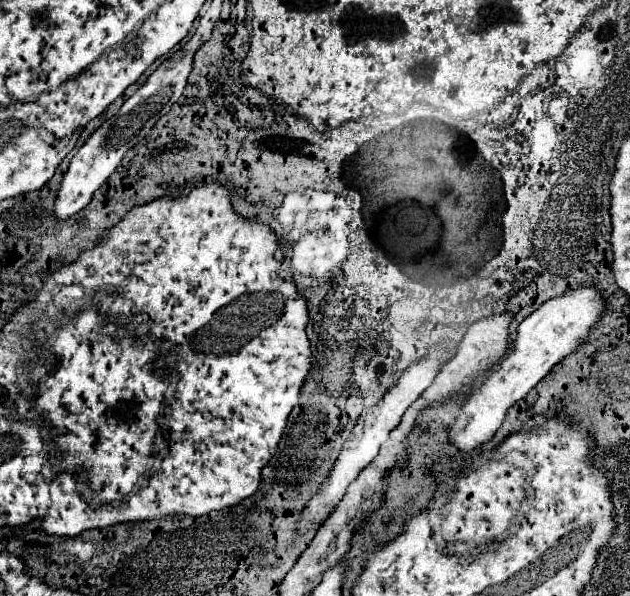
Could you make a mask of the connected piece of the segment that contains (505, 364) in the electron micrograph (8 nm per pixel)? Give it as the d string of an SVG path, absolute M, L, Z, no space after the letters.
M589 282L581 288L567 290L565 294L543 302L531 316L527 316L517 328L513 352L499 364L499 370L491 374L479 390L473 390L467 404L463 406L463 412L449 426L449 434L455 446L467 452L491 440L497 428L503 424L507 408L525 398L527 392L539 380L543 380L555 364L559 364L563 358L577 352L577 348L585 344L591 328L603 318L605 306L607 302L601 290L593 282Z

